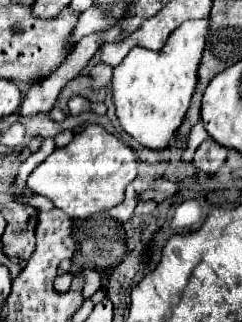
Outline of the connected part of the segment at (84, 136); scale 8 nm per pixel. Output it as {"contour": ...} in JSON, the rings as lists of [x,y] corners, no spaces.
{"contour":[[[91,124],[77,132],[71,144],[57,148],[43,164],[27,178],[27,188],[33,194],[47,196],[55,208],[61,208],[69,218],[87,220],[95,212],[109,210],[123,202],[125,188],[137,176],[135,152],[105,128]]]}

